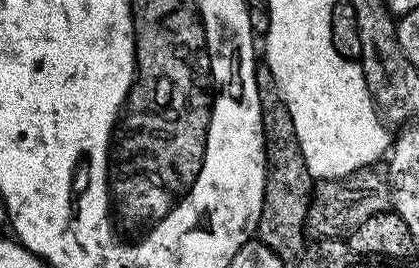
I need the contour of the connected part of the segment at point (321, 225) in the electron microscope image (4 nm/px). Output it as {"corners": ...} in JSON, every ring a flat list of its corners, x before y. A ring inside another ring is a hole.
{"corners":[[378,167,362,168,340,180,320,180,311,189,306,235,315,240,343,240,357,230,361,222,390,208,391,186,388,177]]}

